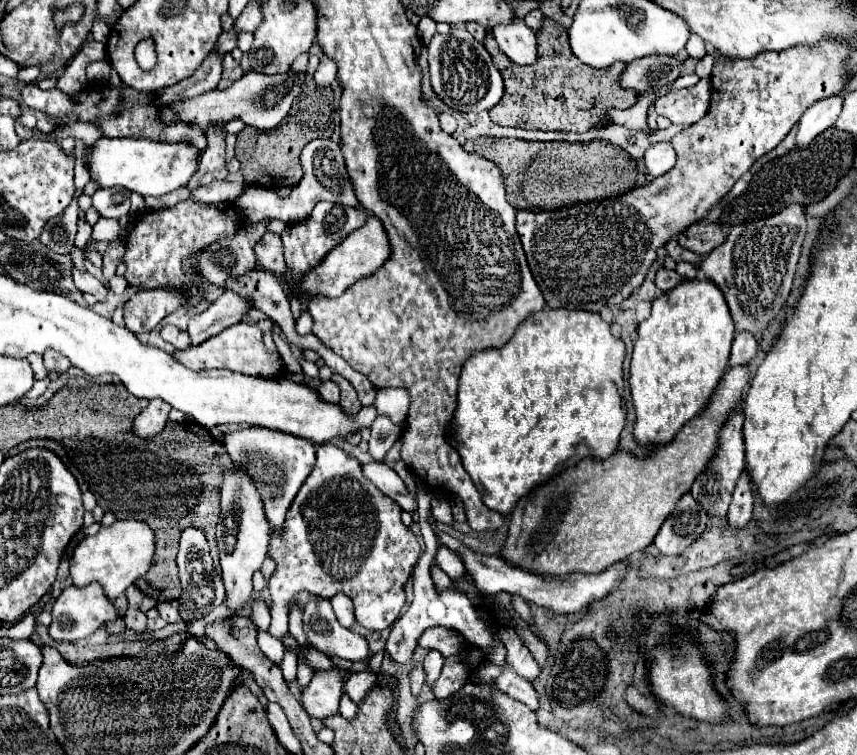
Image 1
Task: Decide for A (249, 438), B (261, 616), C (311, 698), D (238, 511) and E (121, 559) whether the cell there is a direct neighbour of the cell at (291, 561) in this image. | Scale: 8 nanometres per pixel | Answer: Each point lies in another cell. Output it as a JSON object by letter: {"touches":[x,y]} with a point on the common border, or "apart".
{"A":{"touches":[297,493]},"B":{"touches":[270,620]},"C":"apart","D":{"touches":[268,543]},"E":"apart"}

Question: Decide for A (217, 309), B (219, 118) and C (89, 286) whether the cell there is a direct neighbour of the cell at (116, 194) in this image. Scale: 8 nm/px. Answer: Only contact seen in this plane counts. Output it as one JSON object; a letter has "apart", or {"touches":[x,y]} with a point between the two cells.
{"A":"apart","B":"apart","C":"apart"}

